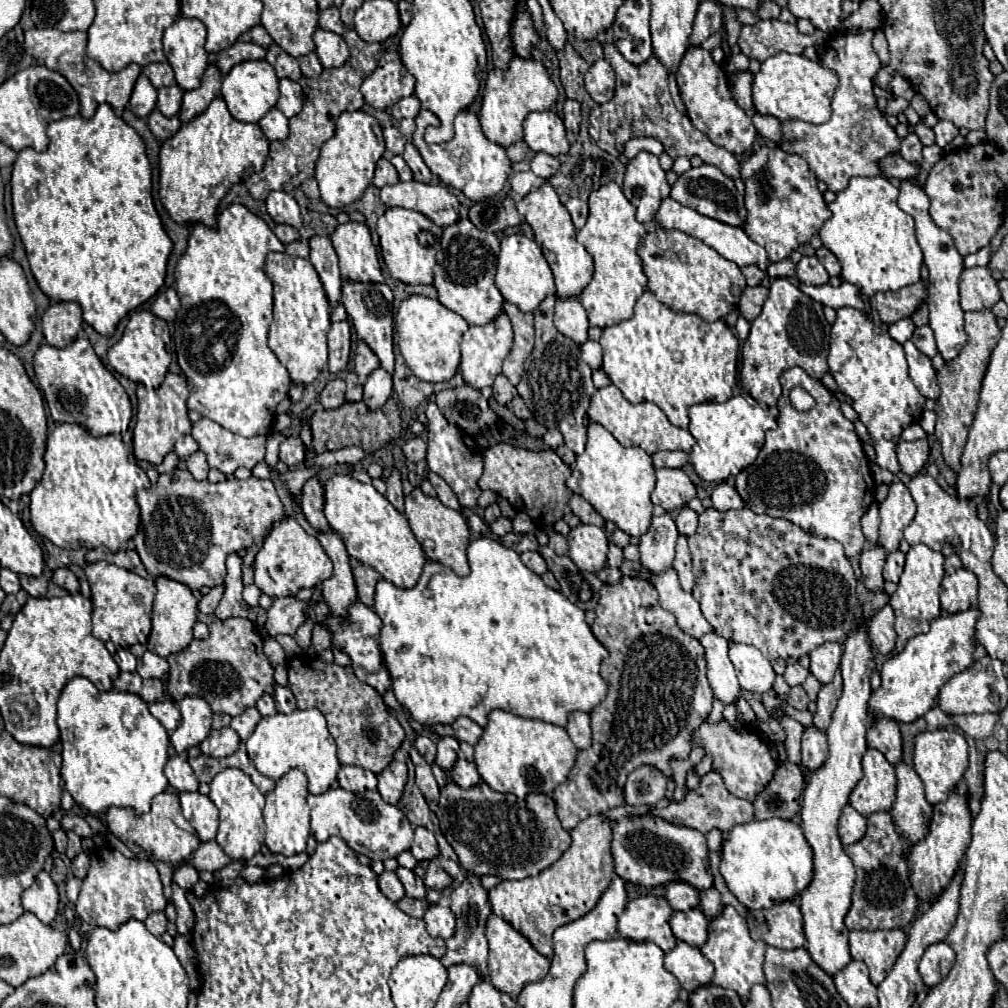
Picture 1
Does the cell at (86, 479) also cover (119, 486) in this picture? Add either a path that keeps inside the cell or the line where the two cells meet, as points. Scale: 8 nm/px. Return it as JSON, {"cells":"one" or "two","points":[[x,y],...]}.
{"cells":"one","points":[[103,487]]}

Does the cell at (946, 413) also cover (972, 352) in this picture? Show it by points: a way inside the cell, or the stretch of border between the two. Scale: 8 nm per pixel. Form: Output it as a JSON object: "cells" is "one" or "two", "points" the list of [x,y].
{"cells":"one","points":[[949,412],[954,394]]}

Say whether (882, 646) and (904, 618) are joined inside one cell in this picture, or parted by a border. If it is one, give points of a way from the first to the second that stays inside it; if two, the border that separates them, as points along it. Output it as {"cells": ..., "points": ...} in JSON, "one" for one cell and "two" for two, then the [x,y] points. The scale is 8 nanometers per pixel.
{"cells":"two","points":[[889,602],[889,605],[891,605],[893,611],[895,612],[894,628],[897,632],[897,640],[894,650],[895,653]]}

